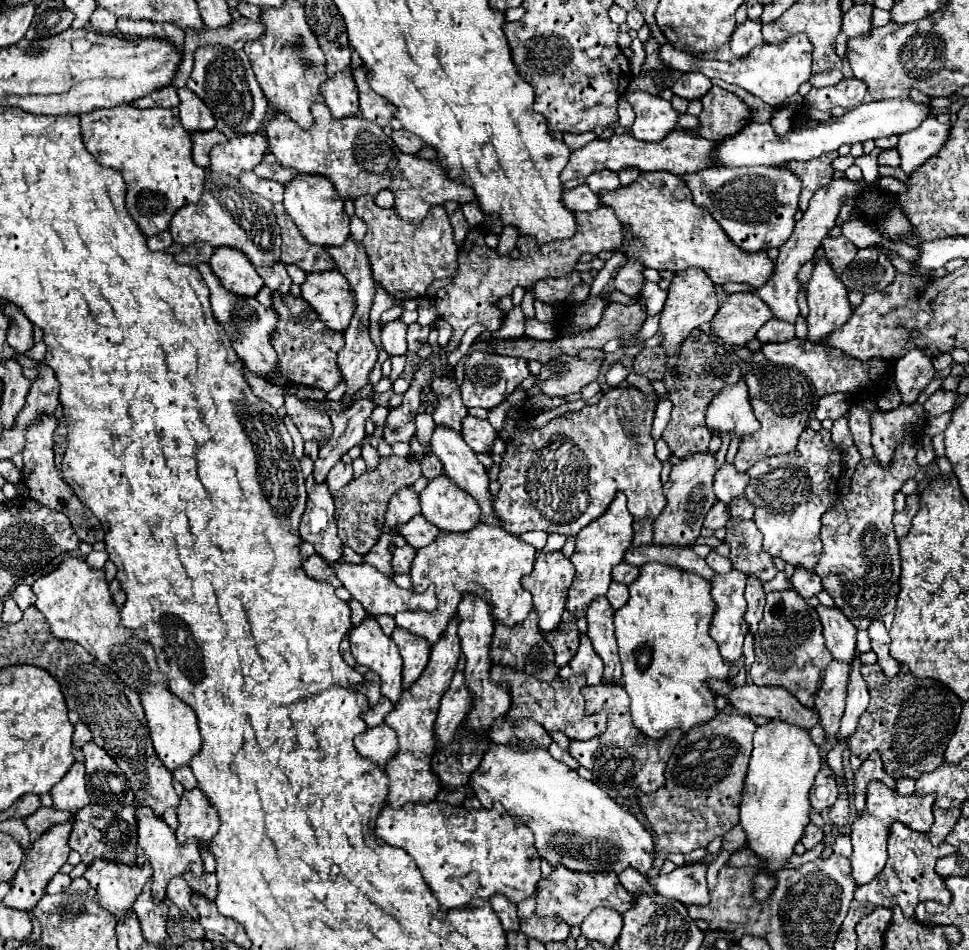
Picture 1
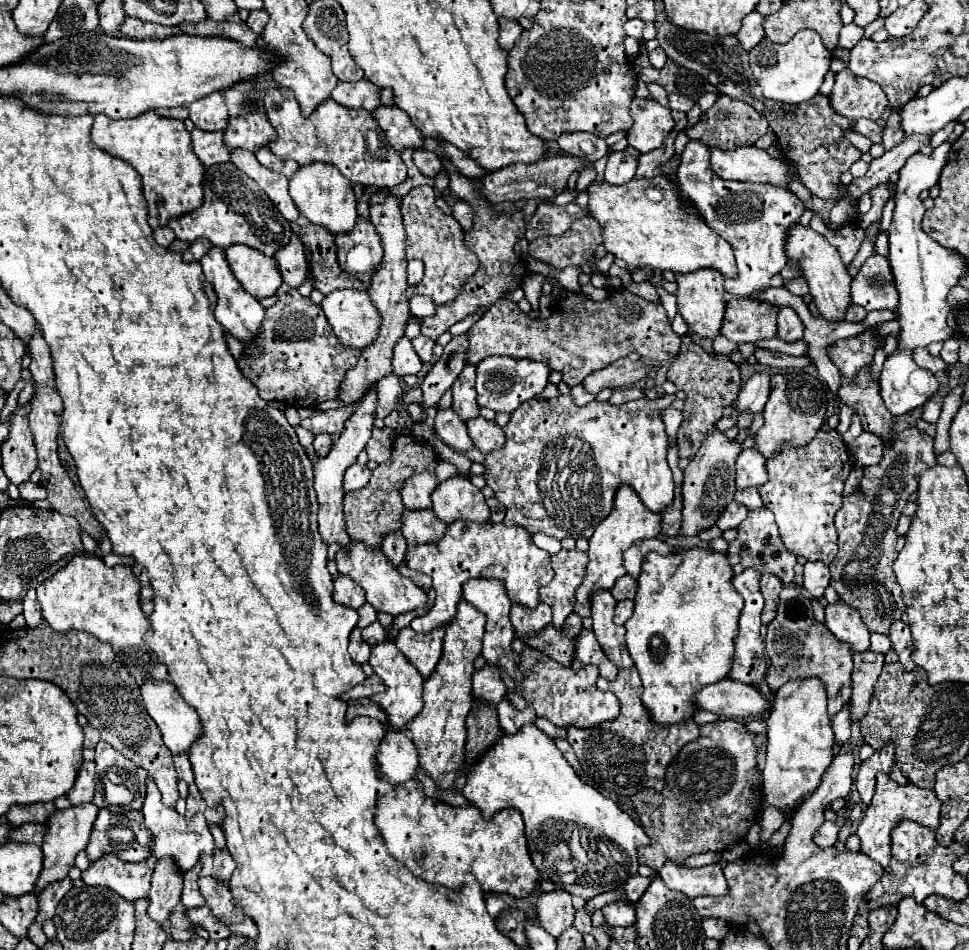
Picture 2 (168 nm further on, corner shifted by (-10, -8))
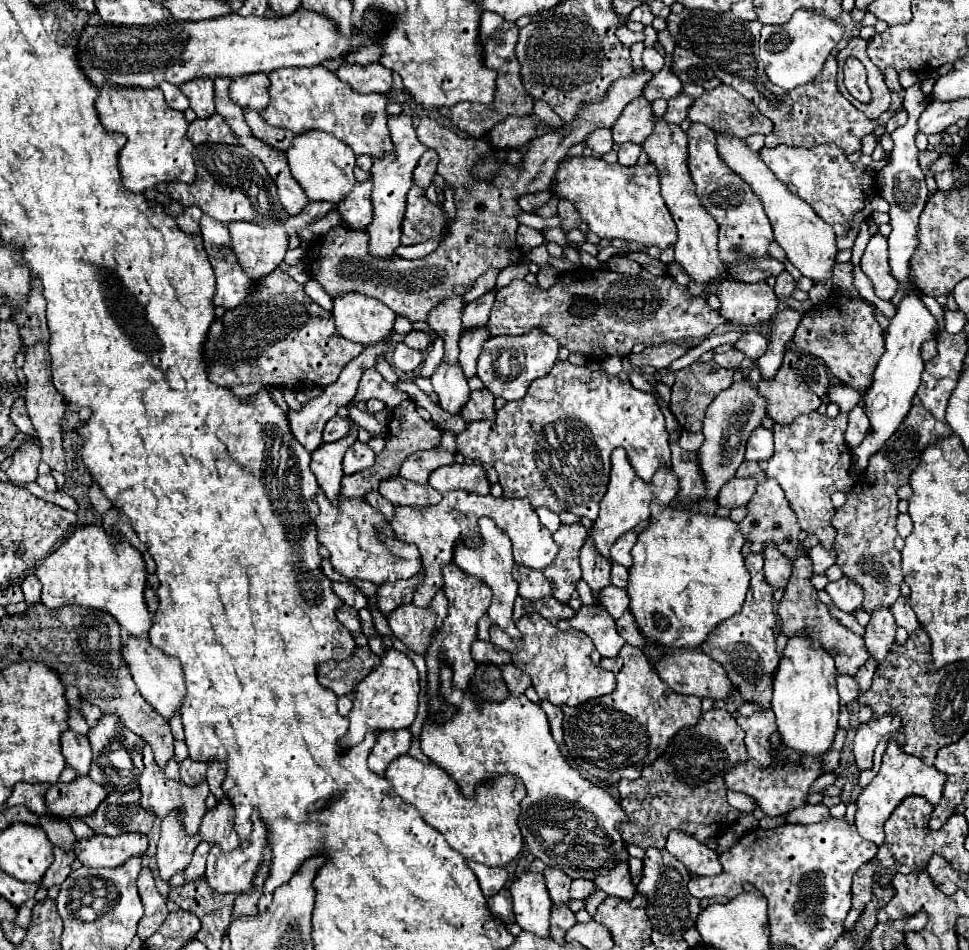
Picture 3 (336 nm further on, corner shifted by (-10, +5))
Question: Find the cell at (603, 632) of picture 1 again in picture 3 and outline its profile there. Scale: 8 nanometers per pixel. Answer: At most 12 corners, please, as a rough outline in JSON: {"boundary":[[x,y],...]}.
{"boundary":[[590,534],[580,550],[582,580],[594,594],[610,584],[612,564]]}

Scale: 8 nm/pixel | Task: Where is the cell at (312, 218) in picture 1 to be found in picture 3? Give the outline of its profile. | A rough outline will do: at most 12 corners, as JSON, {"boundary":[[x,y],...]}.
{"boundary":[[326,132],[294,138],[286,152],[310,200],[342,202],[356,156]]}

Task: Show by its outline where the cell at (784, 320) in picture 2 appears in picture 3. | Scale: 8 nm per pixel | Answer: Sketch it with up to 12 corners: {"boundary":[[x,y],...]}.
{"boundary":[[786,270],[776,276],[774,292],[778,298],[790,296],[796,282]]}

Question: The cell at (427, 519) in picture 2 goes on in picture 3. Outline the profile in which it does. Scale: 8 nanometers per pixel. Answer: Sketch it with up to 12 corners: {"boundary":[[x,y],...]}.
{"boundary":[[400,476],[378,490],[396,506],[426,508],[442,500],[432,486]]}

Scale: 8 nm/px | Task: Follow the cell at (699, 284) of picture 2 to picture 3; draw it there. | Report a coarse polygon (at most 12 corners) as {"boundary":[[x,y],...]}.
{"boundary":[[654,116],[642,148],[658,168],[678,240],[676,262],[698,284],[724,264],[718,224],[690,178],[688,136]]}

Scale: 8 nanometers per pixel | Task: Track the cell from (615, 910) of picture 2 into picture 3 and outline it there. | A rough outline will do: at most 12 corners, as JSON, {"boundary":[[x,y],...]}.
{"boundary":[[628,862],[592,882],[608,896],[634,896]]}

